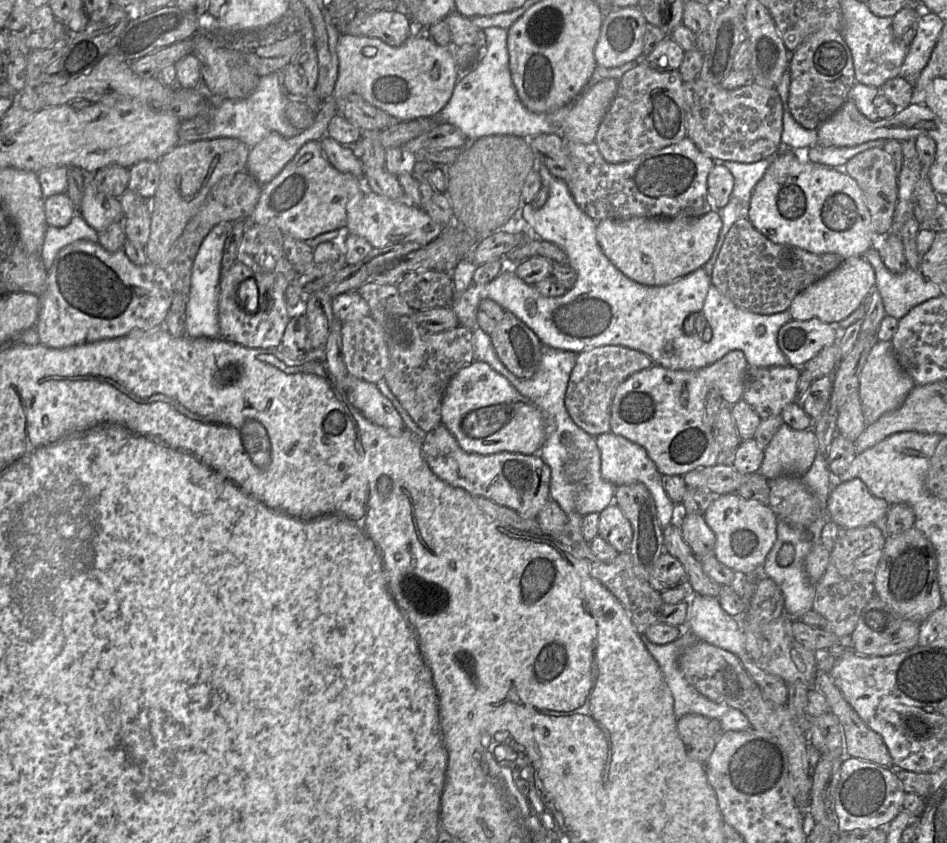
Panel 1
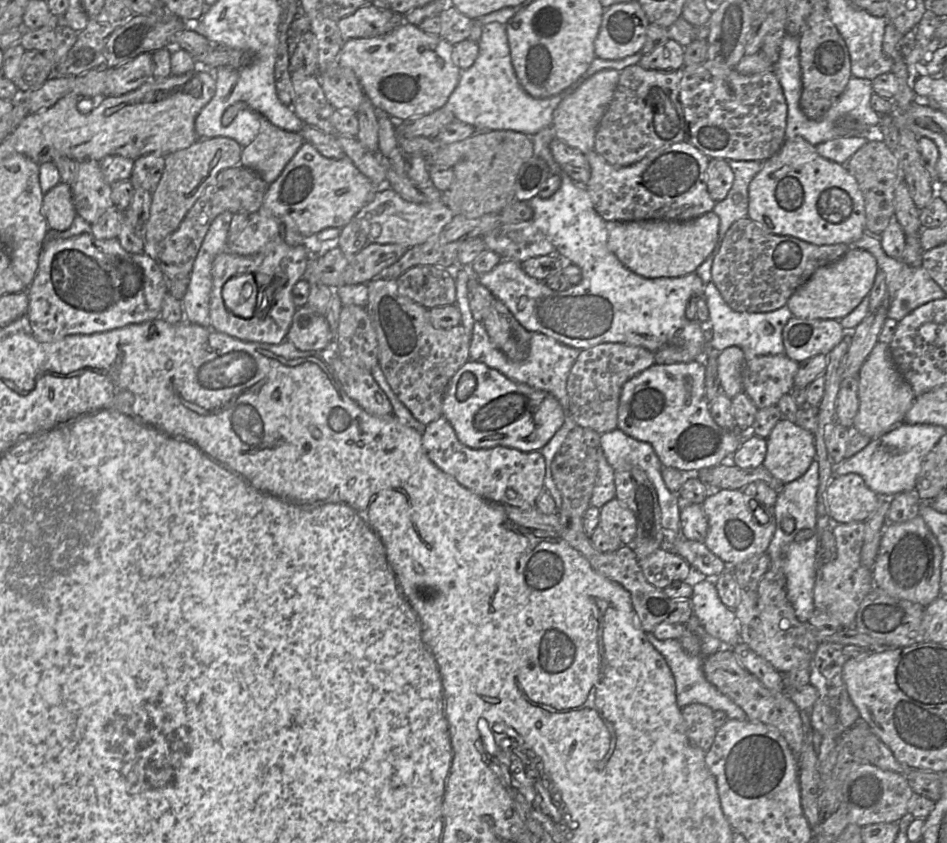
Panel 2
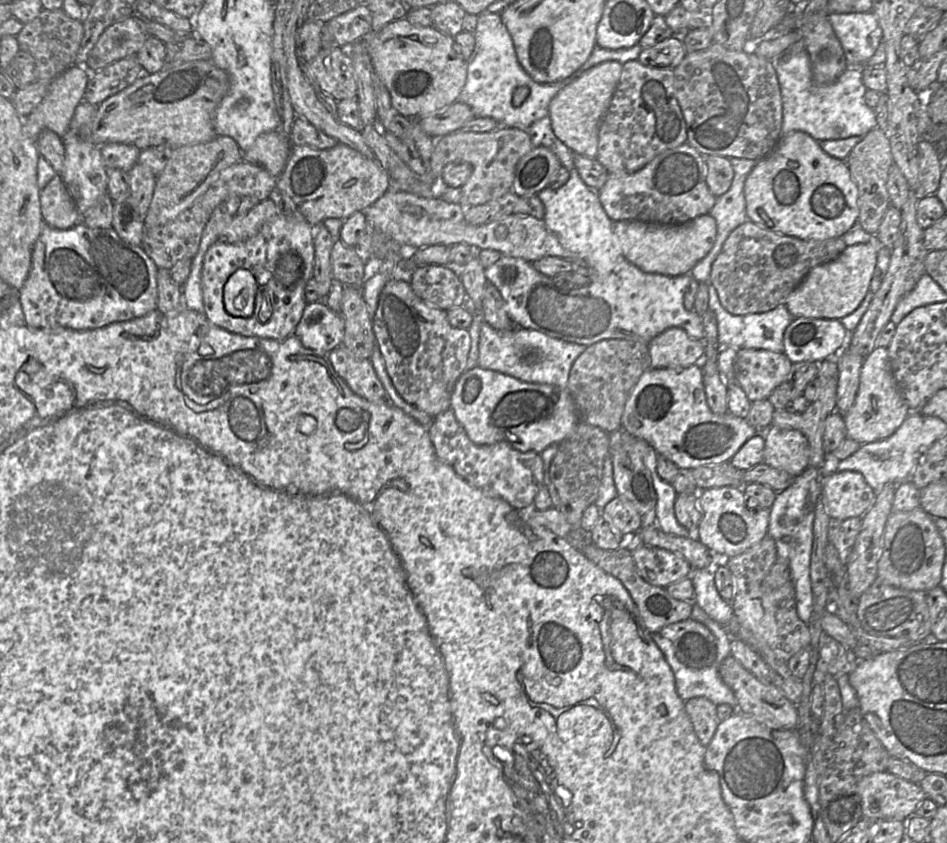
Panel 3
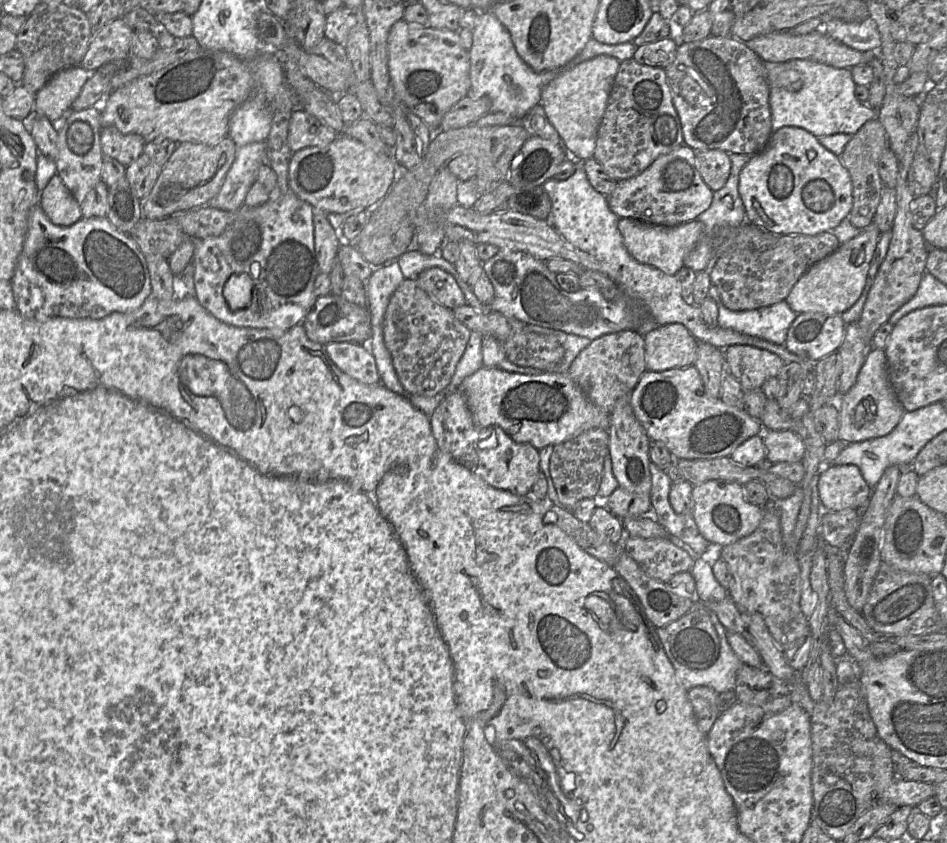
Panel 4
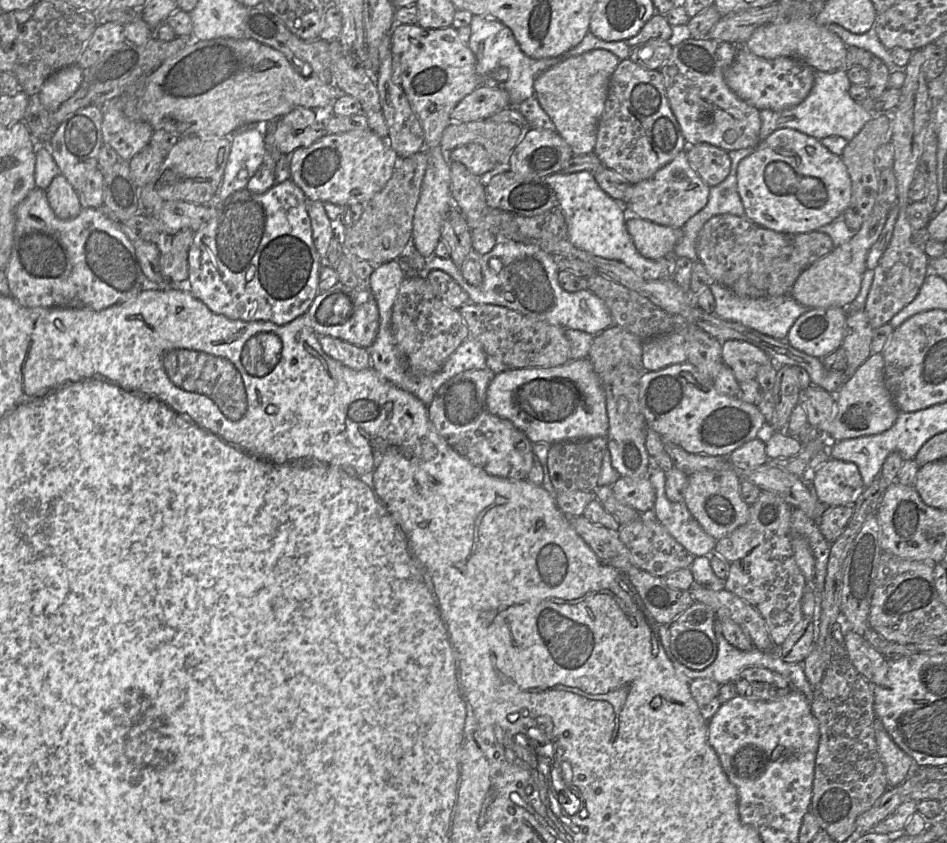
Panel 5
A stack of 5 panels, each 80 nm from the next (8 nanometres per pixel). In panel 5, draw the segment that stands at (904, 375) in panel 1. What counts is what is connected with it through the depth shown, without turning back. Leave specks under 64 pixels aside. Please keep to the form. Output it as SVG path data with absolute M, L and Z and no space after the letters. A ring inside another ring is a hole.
M871 353L839 388L837 415L829 428L820 433L836 441L879 434L894 424L899 412L886 386L883 355Z

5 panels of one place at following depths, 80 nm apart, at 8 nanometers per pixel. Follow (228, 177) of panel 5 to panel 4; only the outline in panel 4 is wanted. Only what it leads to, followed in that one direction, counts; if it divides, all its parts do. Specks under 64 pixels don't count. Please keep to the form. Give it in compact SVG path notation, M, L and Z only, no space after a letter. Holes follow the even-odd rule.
M266 141L238 147L235 160L210 205L229 213L235 213L244 205L247 192L256 181L259 168L264 164L268 164Z

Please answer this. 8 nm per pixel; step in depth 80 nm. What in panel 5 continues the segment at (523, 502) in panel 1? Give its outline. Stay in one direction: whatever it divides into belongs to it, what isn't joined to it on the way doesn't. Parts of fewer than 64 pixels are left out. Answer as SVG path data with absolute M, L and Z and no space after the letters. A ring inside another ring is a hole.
M488 368L455 375L440 387L427 406L428 417L450 447L489 475L513 480L527 479L535 461L533 443L511 421L490 413L486 406L487 388L495 375Z

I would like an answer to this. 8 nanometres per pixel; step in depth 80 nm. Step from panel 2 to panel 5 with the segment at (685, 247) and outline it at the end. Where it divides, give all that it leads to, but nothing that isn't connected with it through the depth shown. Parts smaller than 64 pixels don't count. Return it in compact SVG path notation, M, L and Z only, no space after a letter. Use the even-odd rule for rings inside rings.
M629 216L626 228L638 252L648 259L671 256L682 236L681 228L655 224L636 216Z

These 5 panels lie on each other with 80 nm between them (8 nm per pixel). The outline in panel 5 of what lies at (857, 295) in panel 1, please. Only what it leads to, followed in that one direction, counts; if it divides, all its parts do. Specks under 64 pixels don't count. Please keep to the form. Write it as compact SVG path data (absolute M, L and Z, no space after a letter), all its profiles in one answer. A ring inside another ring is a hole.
M876 201L869 217L844 244L834 249L806 268L794 283L790 296L808 309L811 308L847 308L856 298L866 267L866 258L870 248L878 239L888 217L890 207Z

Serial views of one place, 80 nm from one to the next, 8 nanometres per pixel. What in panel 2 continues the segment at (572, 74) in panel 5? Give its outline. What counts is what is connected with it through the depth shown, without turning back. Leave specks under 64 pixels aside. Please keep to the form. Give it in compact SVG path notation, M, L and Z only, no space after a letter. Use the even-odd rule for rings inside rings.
M605 69L584 81L572 94L563 99L553 113L556 138L586 154L595 147L598 126L616 91L620 71Z

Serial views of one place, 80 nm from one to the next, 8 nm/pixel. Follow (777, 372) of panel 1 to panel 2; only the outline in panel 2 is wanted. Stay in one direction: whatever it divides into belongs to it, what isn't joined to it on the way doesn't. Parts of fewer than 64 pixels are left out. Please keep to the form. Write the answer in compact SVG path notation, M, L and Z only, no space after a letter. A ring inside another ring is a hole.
M786 354L761 355L746 360L742 370L742 392L758 409L776 406L779 399L784 394L790 393L793 388L798 363L791 360Z

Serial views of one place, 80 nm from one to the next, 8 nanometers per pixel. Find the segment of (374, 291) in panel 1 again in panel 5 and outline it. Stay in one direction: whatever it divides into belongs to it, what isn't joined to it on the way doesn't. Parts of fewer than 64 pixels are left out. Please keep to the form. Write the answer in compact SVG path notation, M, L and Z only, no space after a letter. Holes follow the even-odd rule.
M425 274L407 275L403 280L392 308L391 328L395 343L412 372L430 375L440 371L449 356L470 335L459 311L449 307L437 295Z

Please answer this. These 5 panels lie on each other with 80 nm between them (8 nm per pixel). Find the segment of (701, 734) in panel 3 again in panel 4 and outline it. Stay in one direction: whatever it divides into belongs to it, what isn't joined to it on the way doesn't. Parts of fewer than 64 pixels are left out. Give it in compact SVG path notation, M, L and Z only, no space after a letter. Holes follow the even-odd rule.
M695 686L687 691L699 730L707 735L719 716L716 704L717 693L707 686Z

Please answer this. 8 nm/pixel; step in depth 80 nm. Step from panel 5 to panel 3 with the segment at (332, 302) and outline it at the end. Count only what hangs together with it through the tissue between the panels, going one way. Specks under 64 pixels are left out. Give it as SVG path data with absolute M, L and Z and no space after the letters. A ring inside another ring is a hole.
M319 300L306 305L295 335L305 348L327 356L331 350L342 345L344 330L345 321L341 313Z

